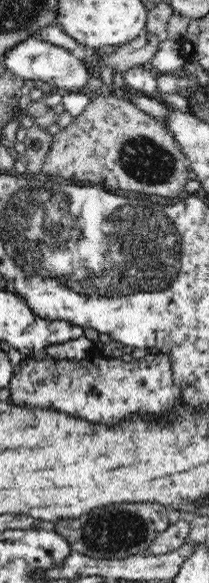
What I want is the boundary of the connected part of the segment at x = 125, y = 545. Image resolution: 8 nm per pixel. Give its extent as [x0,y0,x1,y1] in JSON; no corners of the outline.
[54,501,171,559]

